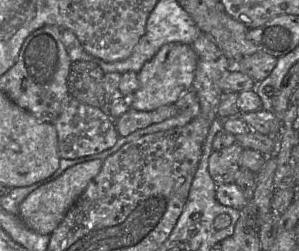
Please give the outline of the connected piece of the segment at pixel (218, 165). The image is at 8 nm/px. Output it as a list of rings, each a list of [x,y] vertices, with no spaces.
[[[235,142],[228,148],[213,151],[208,161],[208,171],[217,185],[234,183],[239,171],[239,158],[243,148]]]

